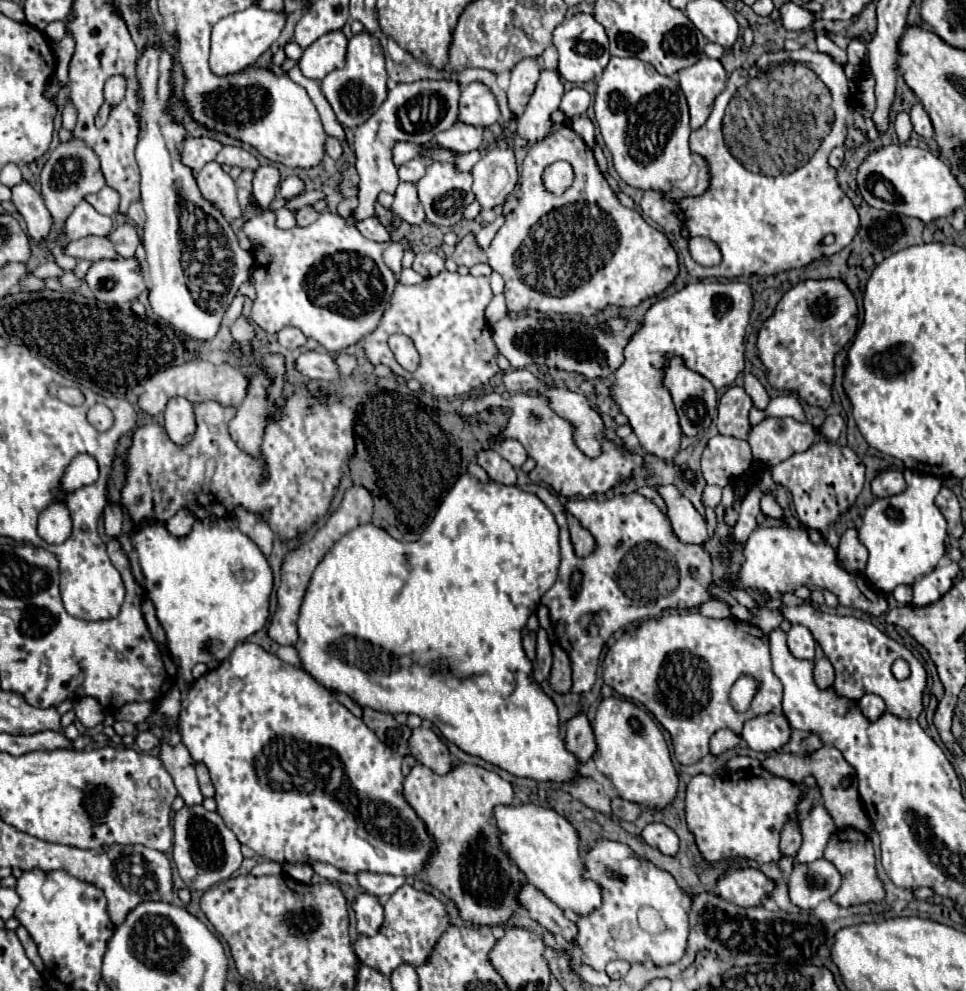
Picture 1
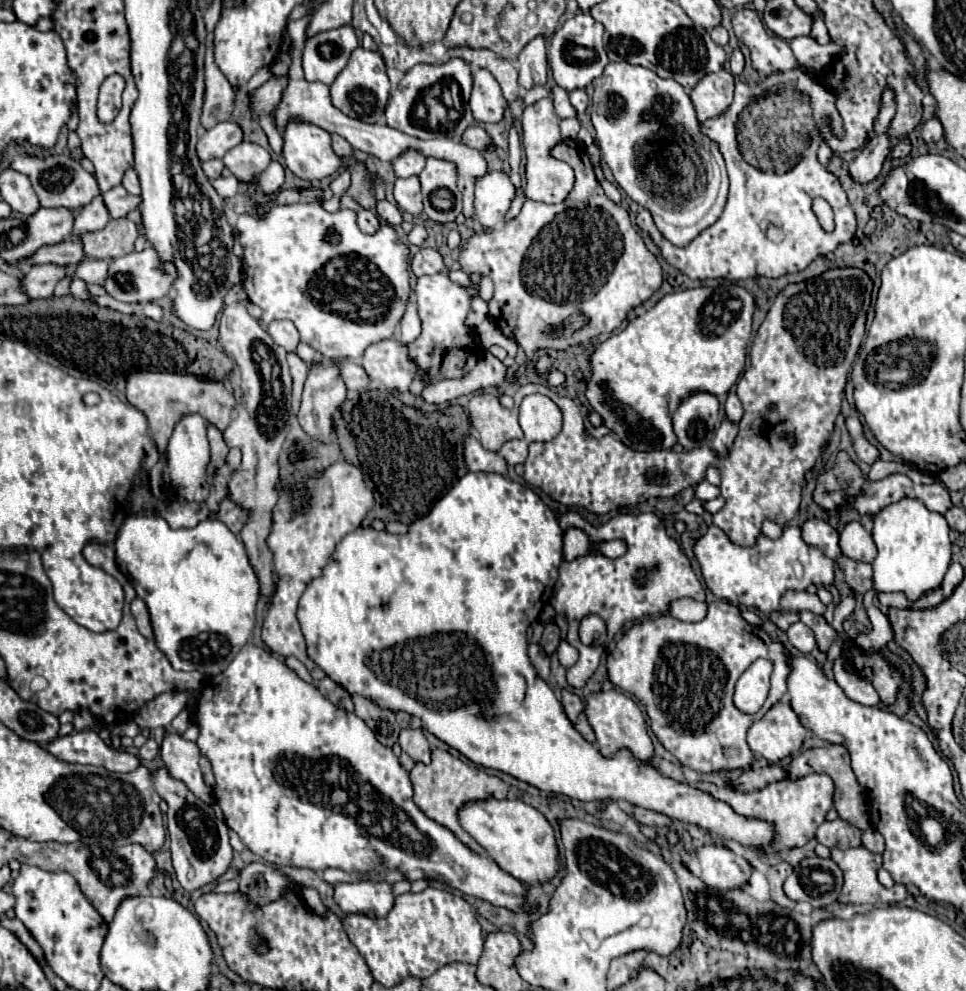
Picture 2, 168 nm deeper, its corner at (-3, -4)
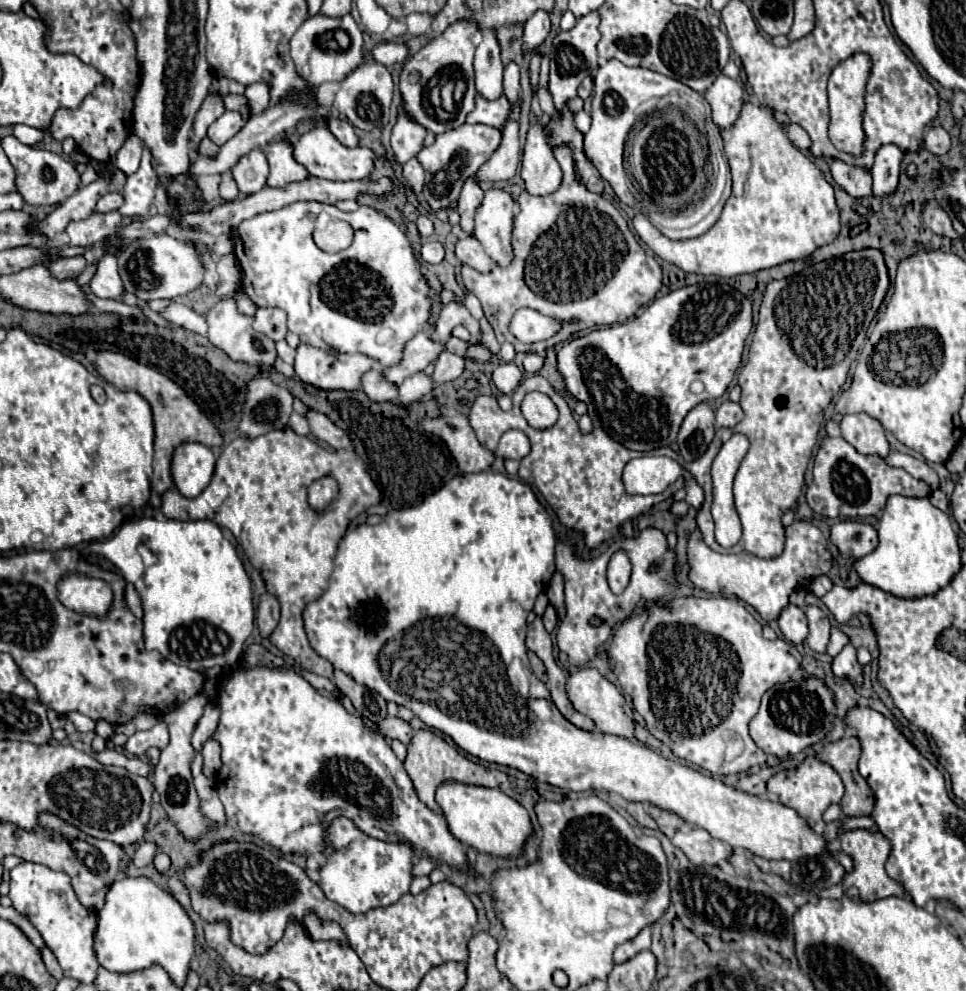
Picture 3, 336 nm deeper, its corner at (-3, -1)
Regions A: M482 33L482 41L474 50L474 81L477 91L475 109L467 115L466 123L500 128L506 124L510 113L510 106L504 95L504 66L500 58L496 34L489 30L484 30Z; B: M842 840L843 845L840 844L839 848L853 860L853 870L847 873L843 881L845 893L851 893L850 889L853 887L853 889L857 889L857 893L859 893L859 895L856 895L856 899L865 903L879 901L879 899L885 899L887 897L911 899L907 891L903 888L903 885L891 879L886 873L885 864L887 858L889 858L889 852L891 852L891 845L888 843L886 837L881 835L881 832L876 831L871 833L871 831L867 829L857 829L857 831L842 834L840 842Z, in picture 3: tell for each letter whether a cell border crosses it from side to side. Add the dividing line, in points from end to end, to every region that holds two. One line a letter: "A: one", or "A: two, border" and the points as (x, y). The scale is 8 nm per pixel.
A: two, border (503, 93), (494, 101), (488, 101), (477, 94)
B: one

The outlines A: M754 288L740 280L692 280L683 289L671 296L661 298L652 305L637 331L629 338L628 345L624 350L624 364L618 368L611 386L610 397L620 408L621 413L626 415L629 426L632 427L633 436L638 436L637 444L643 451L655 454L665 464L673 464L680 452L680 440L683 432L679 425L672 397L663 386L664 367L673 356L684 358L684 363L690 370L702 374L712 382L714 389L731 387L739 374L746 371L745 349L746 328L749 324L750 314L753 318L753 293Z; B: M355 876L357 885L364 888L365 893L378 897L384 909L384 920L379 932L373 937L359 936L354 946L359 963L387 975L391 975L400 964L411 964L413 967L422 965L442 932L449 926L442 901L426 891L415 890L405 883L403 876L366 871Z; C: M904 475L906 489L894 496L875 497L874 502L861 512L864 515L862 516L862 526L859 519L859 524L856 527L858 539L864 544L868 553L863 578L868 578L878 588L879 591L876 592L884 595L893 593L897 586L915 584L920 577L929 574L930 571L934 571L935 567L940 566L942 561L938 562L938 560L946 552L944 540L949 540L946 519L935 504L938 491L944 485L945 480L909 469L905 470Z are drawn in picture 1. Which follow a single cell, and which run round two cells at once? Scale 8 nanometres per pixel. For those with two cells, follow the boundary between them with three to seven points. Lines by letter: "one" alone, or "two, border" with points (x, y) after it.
A: one
B: two, border (405, 883), (393, 892), (382, 902)
C: one

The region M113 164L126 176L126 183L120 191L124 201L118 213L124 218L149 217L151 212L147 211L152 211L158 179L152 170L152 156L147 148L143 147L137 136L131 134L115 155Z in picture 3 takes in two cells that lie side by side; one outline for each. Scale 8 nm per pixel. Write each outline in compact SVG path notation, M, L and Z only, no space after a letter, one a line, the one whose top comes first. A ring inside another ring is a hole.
M131 134L113 159L115 168L124 173L125 176L133 175L139 169L143 150L141 140Z
M147 148L141 154L139 169L133 175L126 176L126 183L121 188L123 205L118 213L125 217L144 218L149 217L152 211L152 202L158 188L158 179L152 170L152 156Z

